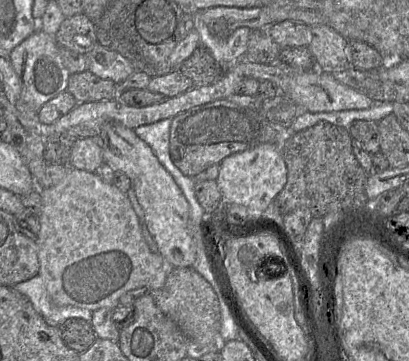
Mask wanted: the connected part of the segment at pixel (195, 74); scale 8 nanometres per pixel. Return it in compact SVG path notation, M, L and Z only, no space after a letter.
M200 45L182 62L179 70L192 81L193 87L204 87L220 80L226 67L222 66L205 47Z

